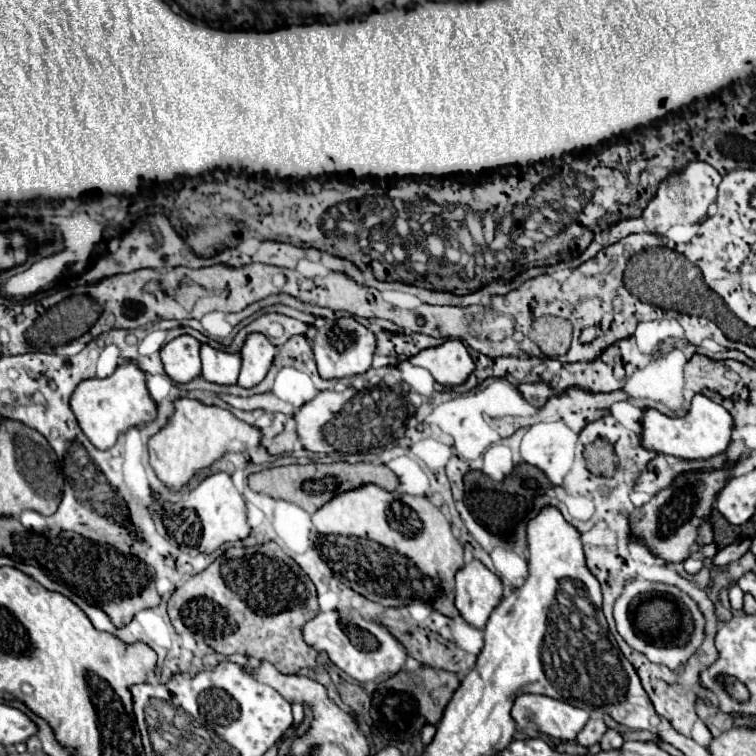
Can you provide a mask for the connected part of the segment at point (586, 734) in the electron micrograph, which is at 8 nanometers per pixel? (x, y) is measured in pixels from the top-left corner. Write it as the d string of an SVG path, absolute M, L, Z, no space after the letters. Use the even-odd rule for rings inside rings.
M591 718L585 724L585 728L579 732L577 742L583 744L583 746L593 746L593 744L597 744L601 740L601 736L605 734L605 730L607 730L607 724L605 724L603 718Z

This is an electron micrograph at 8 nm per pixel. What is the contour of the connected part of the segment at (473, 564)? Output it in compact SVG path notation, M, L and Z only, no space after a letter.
M471 560L457 572L455 606L471 626L483 630L491 610L503 596L501 578L491 572L483 562Z

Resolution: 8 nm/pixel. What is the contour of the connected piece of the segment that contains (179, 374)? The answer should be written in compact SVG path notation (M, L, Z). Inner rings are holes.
M189 334L177 336L161 348L161 360L165 372L179 384L187 384L191 378L201 374L199 360L199 340Z

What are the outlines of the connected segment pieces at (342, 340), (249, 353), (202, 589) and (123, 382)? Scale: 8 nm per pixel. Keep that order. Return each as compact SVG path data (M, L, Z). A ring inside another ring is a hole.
M343 316L337 320L329 320L317 330L317 336L313 338L313 354L321 378L343 378L367 372L371 368L375 346L375 334L369 328L365 328L357 318Z
M251 332L251 336L247 336L247 340L241 348L243 366L241 366L237 384L245 386L245 388L259 384L265 378L273 356L275 356L275 346L267 340L267 336L263 336L259 332Z
M275 542L257 546L233 546L225 550L211 566L183 582L169 598L169 618L179 634L195 634L223 656L245 654L271 662L283 674L295 674L301 668L317 668L317 652L301 638L301 626L319 614L317 590L303 568L285 554Z
M127 360L115 368L115 372L107 378L89 378L83 380L73 396L71 396L71 410L75 412L81 430L85 436L99 448L107 450L115 444L117 436L131 426L141 426L147 422L153 422L157 416L157 406L153 398L149 396L147 384L145 384L145 374L143 370Z

